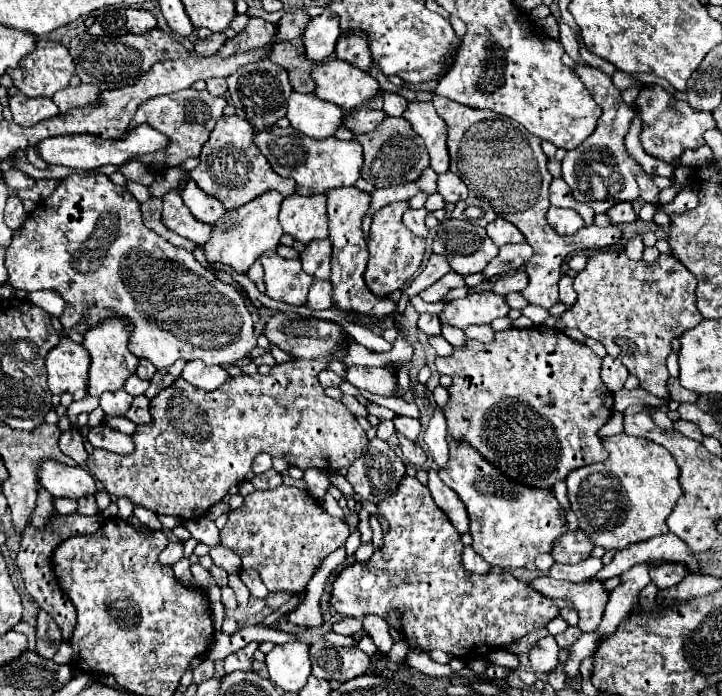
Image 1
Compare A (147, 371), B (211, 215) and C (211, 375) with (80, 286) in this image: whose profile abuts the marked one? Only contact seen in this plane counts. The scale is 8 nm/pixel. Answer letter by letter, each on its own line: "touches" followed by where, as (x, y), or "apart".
A: touches (149, 360)
B: apart
C: touches (205, 363)

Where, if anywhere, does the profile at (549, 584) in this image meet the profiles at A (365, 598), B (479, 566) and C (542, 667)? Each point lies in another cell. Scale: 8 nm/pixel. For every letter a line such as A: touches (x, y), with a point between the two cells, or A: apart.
A: touches (539, 592)
B: apart
C: apart

